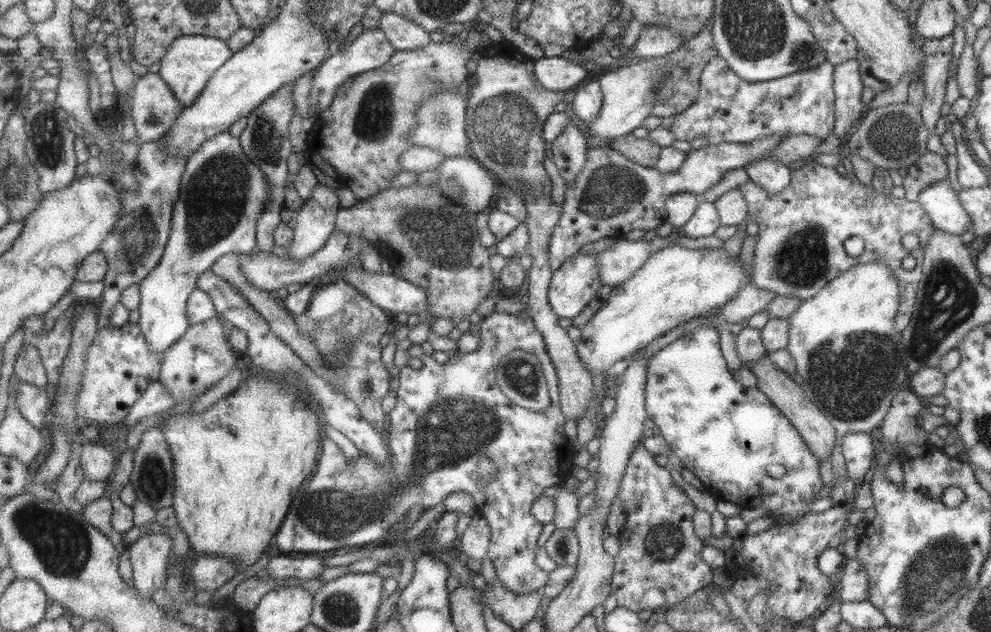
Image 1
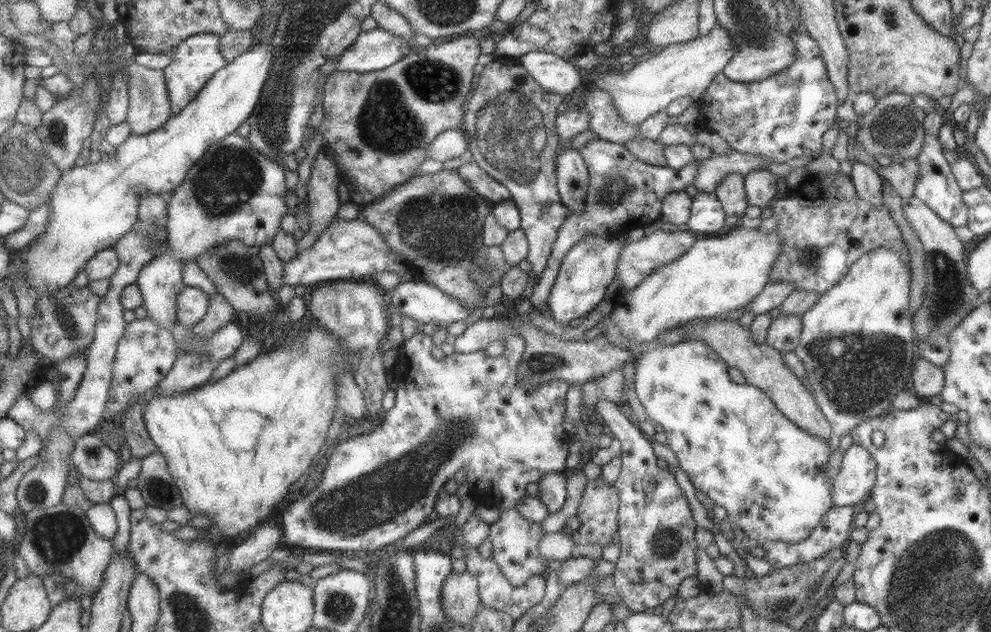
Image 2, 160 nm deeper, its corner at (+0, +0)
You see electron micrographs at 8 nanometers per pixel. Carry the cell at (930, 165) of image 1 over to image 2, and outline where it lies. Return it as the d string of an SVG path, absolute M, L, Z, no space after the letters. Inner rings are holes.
M903 159L901 162L892 162L889 166L881 166L876 170L881 181L889 184L901 198L911 198L919 178L919 165L914 159Z

